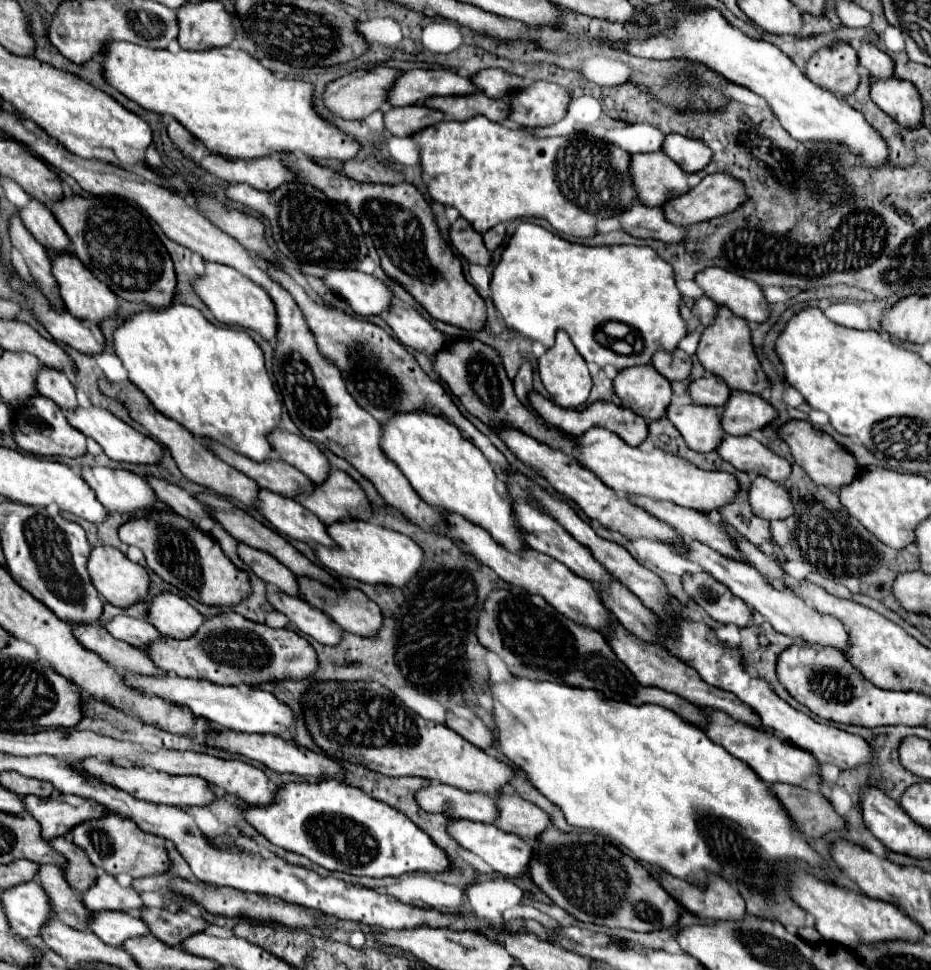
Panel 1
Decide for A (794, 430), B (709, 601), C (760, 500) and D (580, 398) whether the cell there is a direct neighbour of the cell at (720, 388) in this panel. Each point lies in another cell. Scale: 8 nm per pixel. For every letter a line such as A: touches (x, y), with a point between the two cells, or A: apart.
A: apart
B: apart
C: apart
D: apart

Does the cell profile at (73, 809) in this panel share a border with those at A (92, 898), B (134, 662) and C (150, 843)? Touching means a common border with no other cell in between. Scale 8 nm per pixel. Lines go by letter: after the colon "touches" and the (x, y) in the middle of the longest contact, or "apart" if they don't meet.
A: apart
B: apart
C: touches (90, 821)

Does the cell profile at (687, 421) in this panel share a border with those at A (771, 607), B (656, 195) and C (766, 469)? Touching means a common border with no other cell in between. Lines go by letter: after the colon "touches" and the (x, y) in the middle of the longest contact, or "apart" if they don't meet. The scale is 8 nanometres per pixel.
A: apart
B: apart
C: touches (721, 442)

